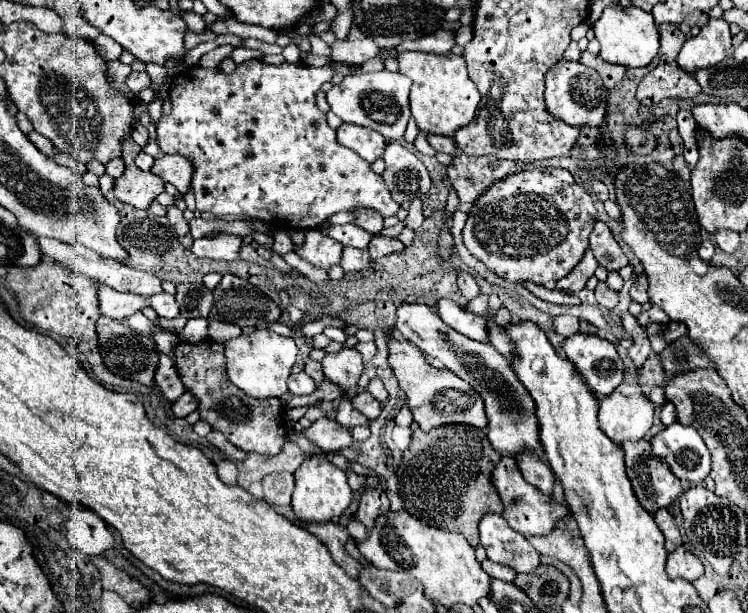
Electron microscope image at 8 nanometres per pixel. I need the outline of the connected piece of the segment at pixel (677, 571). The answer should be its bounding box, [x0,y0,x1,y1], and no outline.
[666,546,704,582]

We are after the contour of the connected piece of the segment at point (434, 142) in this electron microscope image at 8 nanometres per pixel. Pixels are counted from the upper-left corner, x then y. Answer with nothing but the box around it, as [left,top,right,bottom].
[428,134,456,154]

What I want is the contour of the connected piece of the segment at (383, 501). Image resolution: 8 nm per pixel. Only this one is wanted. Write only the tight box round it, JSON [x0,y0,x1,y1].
[356,488,390,530]

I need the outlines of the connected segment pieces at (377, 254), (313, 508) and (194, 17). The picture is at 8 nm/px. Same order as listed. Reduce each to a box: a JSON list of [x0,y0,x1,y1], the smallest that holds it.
[[368,236,404,260],[292,454,352,522],[178,10,202,32]]

